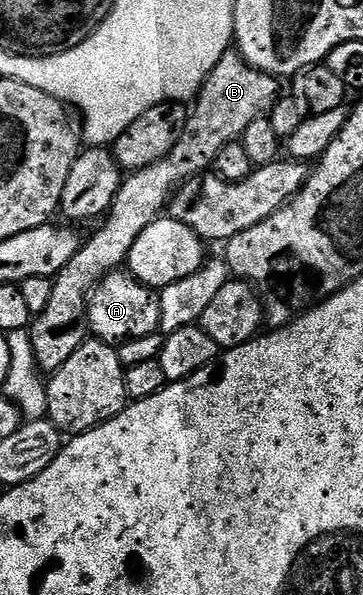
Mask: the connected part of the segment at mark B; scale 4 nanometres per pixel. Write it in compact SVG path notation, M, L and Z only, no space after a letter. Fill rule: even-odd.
M235 50L225 53L218 66L210 70L191 105L184 133L182 138L178 138L174 150L170 150L158 162L121 179L118 194L103 221L105 224L89 240L85 239L81 243L74 258L70 258L70 262L66 262L66 266L62 266L62 270L52 280L50 302L30 325L36 364L41 373L53 374L82 346L86 339L85 320L92 289L101 283L104 276L119 269L127 261L138 234L142 234L142 230L146 230L146 226L155 220L161 219L172 193L184 181L207 173L214 158L218 158L218 150L222 150L222 146L231 140L240 140L250 122L260 116L267 117L277 100L281 99L280 84L277 77L251 68Z

